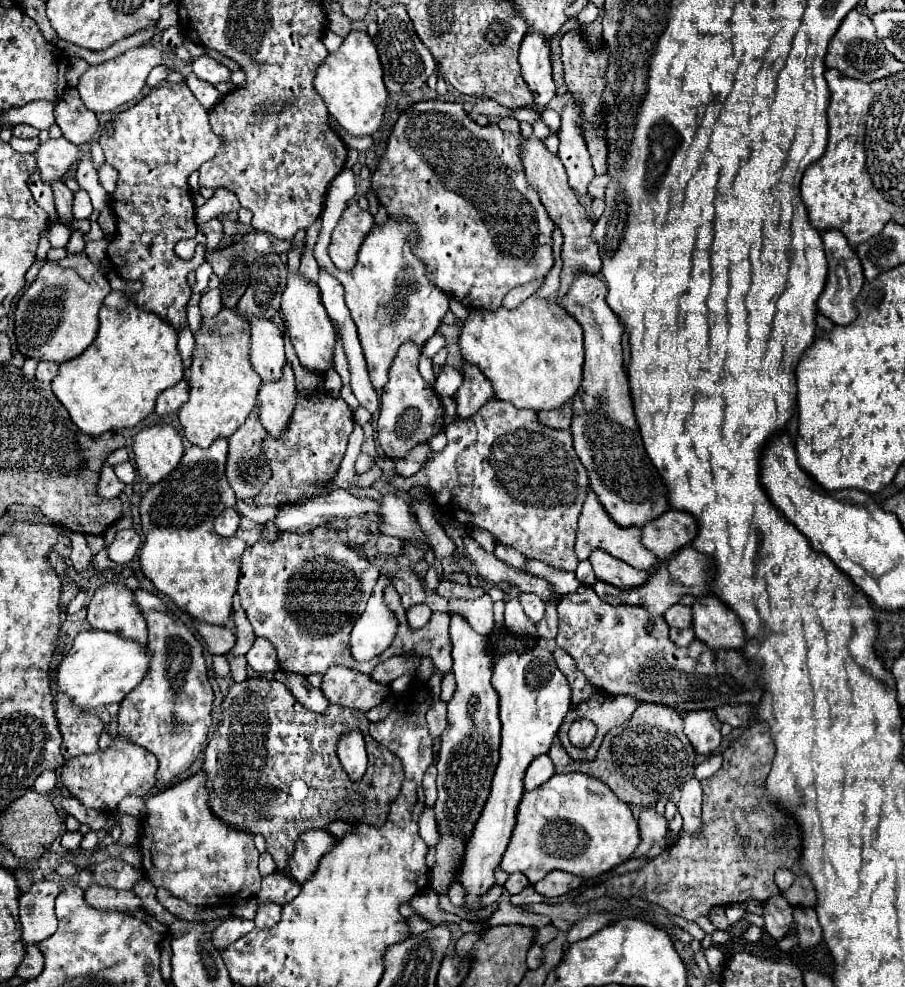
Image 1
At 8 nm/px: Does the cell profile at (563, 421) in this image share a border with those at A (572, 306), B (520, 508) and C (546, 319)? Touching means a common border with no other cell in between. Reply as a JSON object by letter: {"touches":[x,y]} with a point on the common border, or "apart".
{"A":{"touches":[571,415]},"B":{"touches":[549,426]},"C":{"touches":[554,407]}}

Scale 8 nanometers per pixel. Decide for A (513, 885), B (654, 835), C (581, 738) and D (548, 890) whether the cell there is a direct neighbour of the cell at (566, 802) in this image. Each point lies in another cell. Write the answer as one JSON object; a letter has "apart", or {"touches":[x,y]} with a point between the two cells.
{"A":{"touches":[523,873]},"B":{"touches":[639,838]},"C":"apart","D":{"touches":[565,871]}}

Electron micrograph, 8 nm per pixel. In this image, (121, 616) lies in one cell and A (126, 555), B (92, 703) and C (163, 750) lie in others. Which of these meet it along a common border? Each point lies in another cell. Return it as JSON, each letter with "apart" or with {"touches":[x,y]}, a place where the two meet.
{"A":"apart","B":{"touches":[119,634]},"C":{"touches":[142,615]}}

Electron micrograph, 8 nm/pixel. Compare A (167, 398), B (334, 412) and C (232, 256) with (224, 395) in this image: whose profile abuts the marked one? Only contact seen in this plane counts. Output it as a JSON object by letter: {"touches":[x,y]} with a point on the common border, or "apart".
{"A":{"touches":[188,396]},"B":"apart","C":{"touches":[228,307]}}

